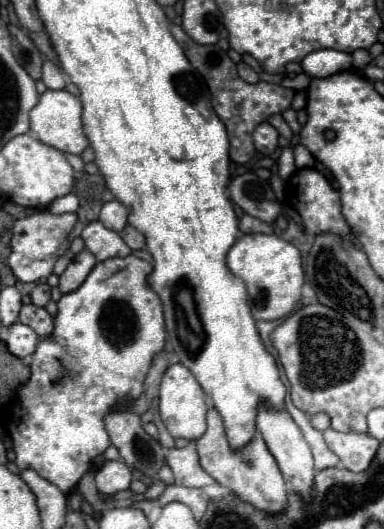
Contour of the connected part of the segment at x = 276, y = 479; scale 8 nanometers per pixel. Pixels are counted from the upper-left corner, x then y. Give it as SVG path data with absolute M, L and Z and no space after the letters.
M211 407L207 413L207 431L203 437L197 439L197 453L199 453L201 467L217 483L229 487L243 501L269 513L279 513L287 505L287 491L283 485L283 475L279 473L279 465L275 465L275 459L271 457L259 431L255 431L255 437L241 449L231 449L227 441L227 433L223 429L223 419L219 417L219 411Z

